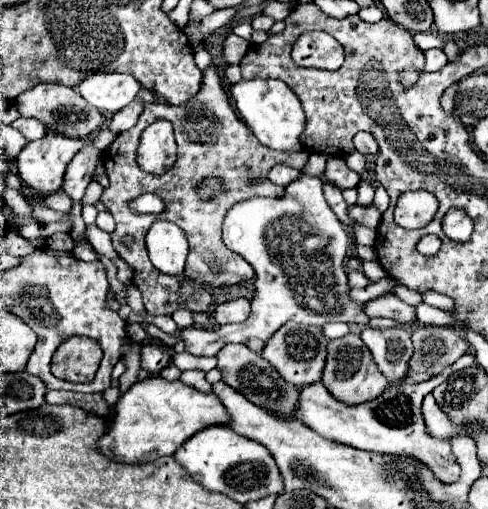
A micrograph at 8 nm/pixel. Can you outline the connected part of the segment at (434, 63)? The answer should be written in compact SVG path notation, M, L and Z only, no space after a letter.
M440 48L426 50L426 52L424 52L424 56L426 56L426 66L424 66L424 70L426 70L426 72L434 72L434 70L442 68L442 66L448 62L446 54L444 54Z

